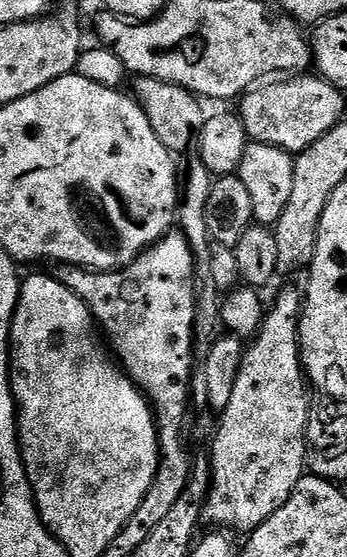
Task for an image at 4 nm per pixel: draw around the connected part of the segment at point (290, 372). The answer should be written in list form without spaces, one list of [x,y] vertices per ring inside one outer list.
[[[288,286],[276,298],[273,306],[267,307],[264,315],[264,323],[260,326],[256,337],[251,339],[250,345],[245,349],[244,359],[240,365],[238,372],[238,380],[234,380],[234,393],[230,395],[230,404],[226,404],[226,408],[219,415],[220,427],[216,430],[216,439],[212,442],[212,454],[210,453],[210,461],[212,464],[212,487],[208,489],[208,499],[204,505],[203,521],[208,522],[212,528],[228,528],[224,526],[237,526],[243,532],[251,532],[258,529],[262,523],[270,516],[274,516],[274,512],[278,512],[278,508],[282,508],[282,504],[286,504],[286,500],[290,500],[290,492],[294,492],[294,488],[298,484],[298,480],[305,477],[306,459],[310,453],[310,447],[306,441],[308,436],[308,415],[310,407],[308,407],[308,390],[306,385],[306,375],[303,366],[300,365],[300,312],[302,309],[301,291],[296,291],[294,287]]]

